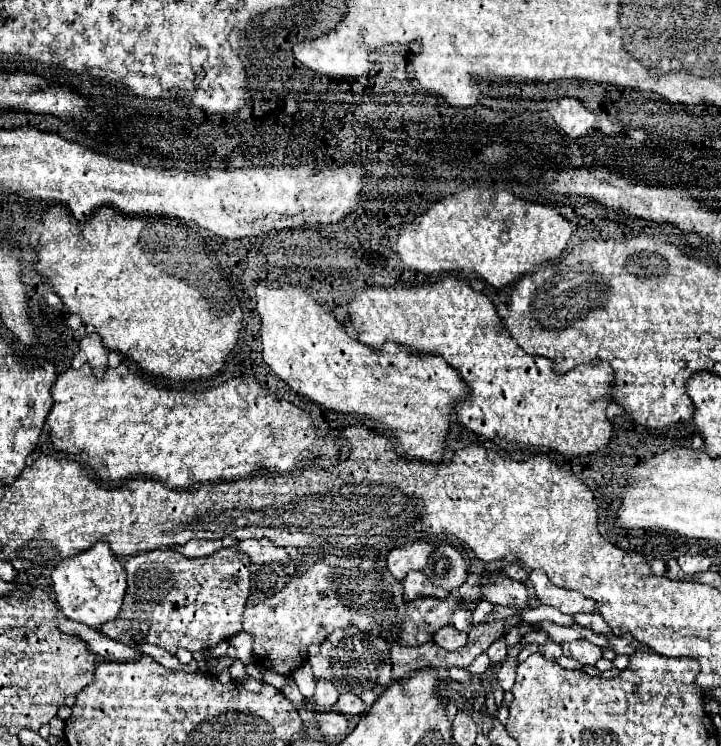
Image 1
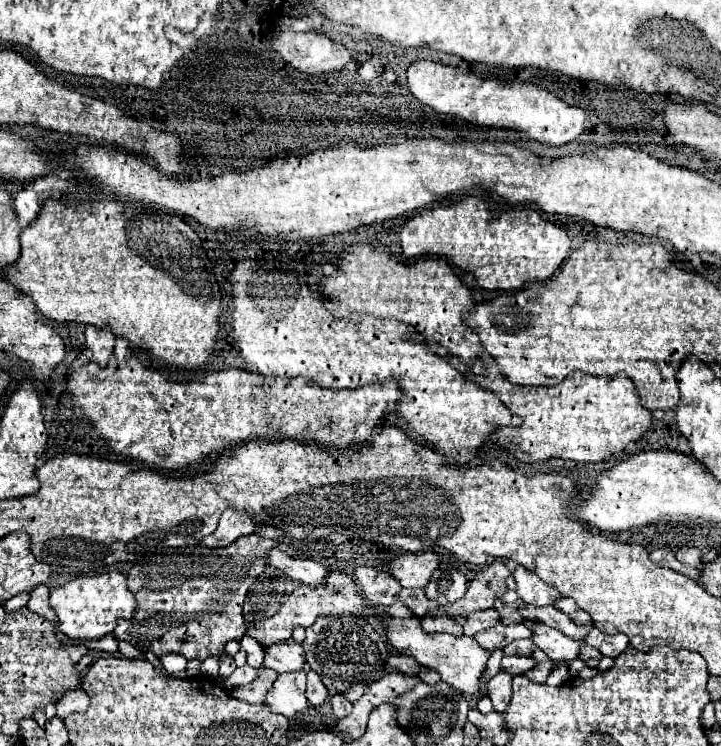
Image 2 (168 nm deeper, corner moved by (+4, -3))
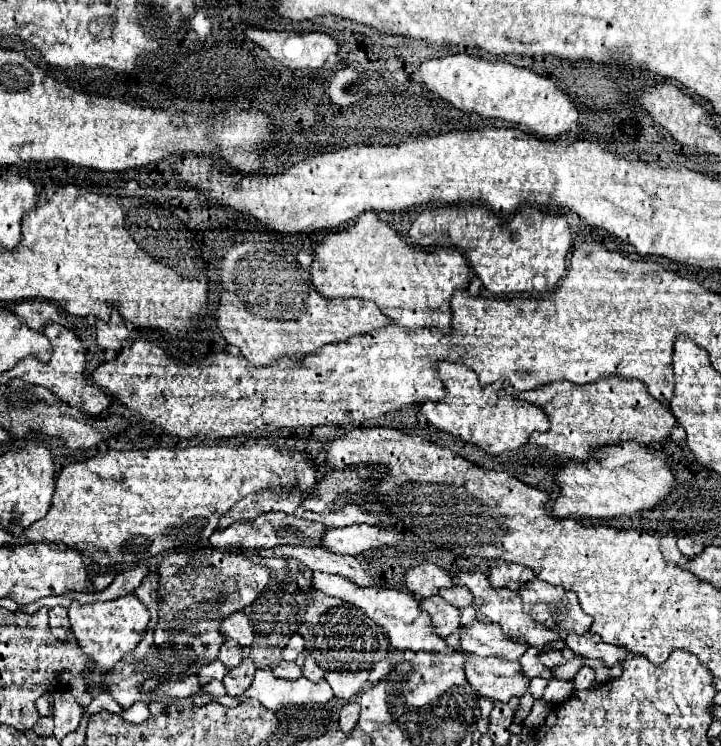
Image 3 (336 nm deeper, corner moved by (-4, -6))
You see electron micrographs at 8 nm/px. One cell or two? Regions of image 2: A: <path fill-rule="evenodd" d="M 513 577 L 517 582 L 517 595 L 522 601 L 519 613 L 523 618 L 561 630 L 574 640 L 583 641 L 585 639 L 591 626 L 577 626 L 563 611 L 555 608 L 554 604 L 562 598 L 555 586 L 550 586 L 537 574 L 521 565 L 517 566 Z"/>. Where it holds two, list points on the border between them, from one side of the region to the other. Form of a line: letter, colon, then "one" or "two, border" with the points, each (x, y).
A: two, border (522, 603), (538, 605), (553, 605)

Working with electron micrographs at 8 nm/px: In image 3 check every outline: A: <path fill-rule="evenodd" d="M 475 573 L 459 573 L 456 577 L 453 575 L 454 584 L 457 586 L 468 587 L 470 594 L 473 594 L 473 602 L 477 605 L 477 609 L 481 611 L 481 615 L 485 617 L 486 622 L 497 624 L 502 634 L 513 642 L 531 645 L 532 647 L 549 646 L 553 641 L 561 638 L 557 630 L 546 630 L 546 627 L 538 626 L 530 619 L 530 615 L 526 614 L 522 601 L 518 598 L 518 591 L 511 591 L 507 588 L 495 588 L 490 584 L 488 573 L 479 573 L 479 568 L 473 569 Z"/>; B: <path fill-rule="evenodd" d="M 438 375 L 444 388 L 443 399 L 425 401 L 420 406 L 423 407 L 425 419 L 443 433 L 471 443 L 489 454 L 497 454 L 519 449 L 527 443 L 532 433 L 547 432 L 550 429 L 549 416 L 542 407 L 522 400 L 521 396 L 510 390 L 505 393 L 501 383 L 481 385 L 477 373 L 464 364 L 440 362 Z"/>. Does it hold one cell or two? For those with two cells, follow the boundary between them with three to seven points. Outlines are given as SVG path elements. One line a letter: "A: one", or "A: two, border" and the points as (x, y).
A: one
B: one

